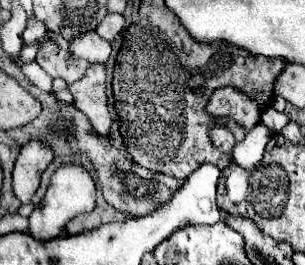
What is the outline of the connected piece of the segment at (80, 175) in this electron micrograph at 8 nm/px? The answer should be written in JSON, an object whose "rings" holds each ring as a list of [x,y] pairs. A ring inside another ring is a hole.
{"rings":[[[61,166],[51,178],[51,184],[47,188],[43,202],[29,216],[29,232],[37,240],[59,238],[59,236],[63,236],[65,224],[71,218],[75,218],[83,212],[91,212],[93,208],[95,208],[95,182],[87,174],[87,170],[83,170],[81,166]]]}

